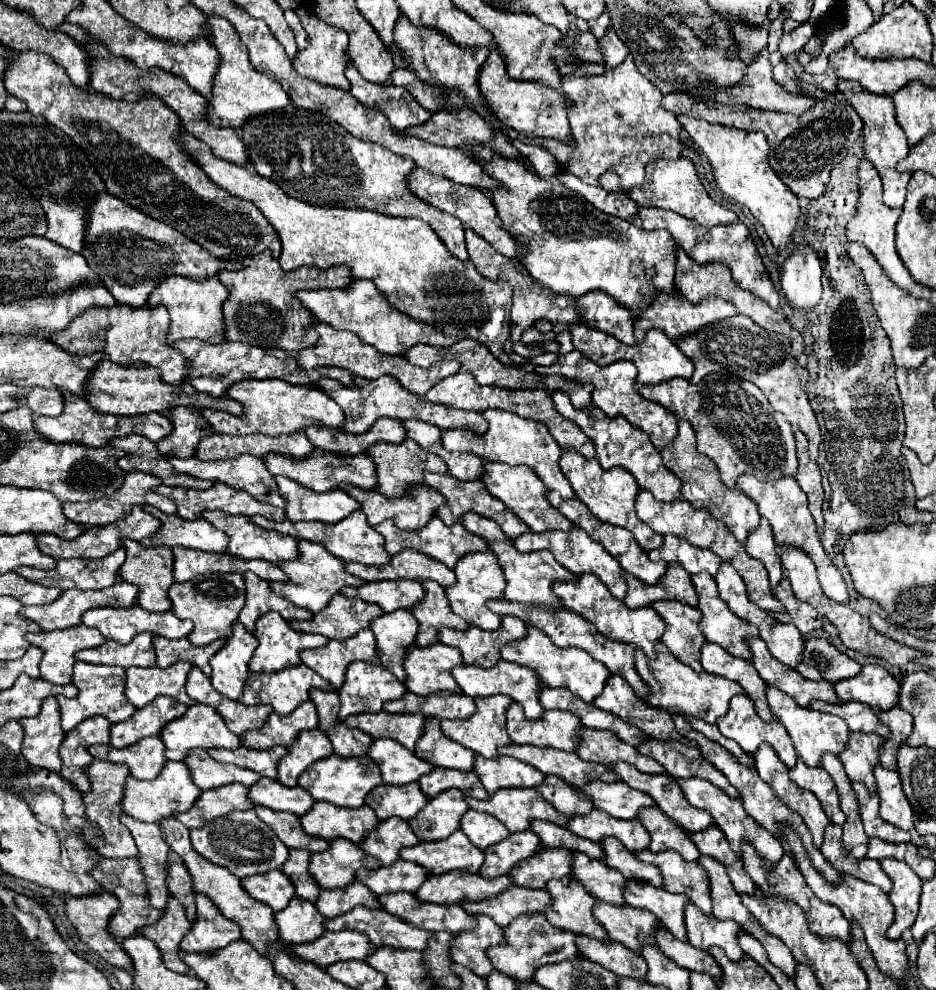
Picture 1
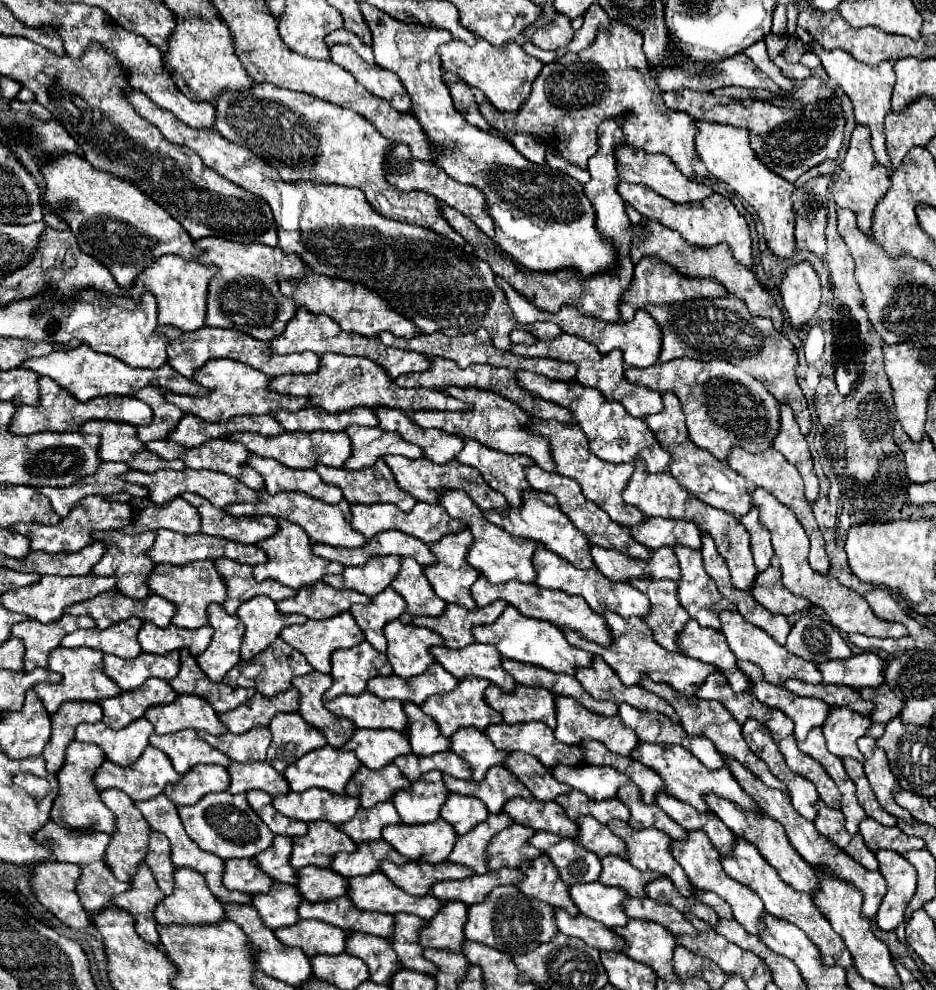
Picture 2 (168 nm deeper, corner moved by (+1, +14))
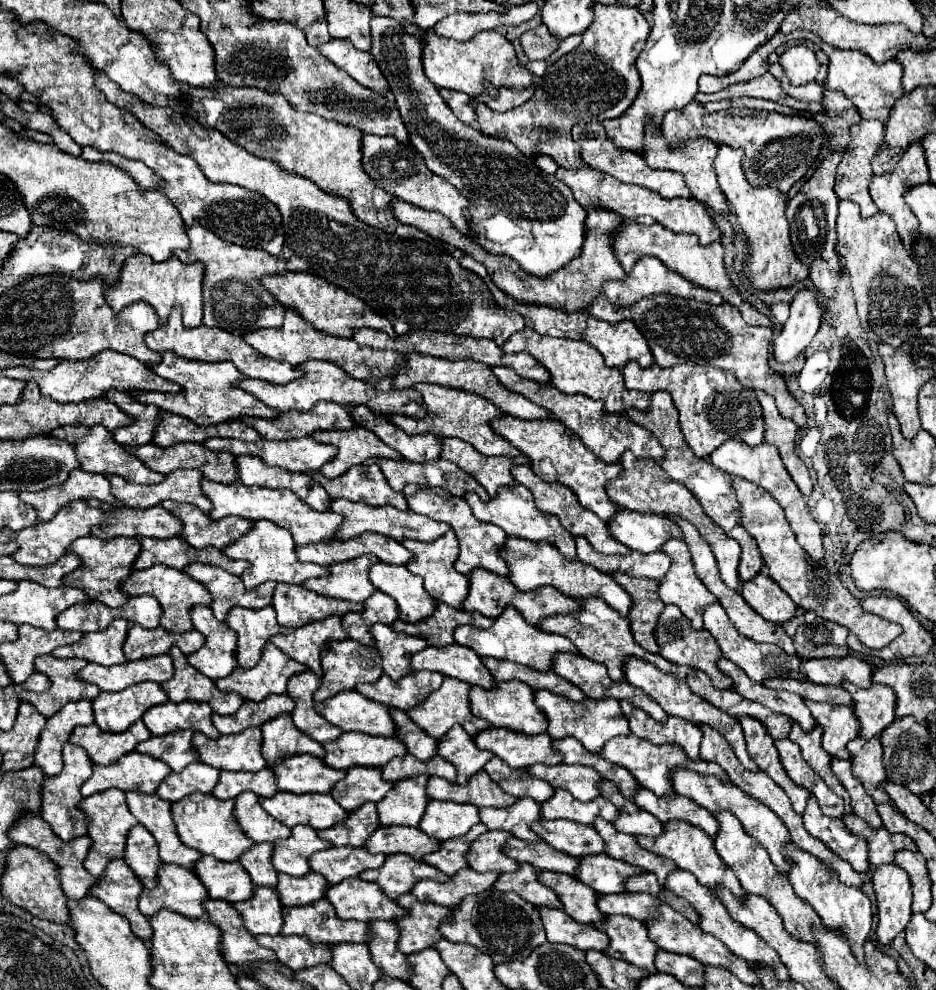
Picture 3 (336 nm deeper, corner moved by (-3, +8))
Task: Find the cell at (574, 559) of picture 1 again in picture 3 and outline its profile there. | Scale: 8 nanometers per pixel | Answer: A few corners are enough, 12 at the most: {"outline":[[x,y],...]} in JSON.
{"outline":[[520,484],[482,502],[464,500],[478,520],[510,536],[550,542],[576,556],[572,534],[534,506]]}

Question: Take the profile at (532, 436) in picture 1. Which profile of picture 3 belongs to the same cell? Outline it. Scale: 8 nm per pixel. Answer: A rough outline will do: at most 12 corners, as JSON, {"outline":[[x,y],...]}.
{"outline":[[416,384],[426,416],[386,416],[408,434],[460,438],[484,456],[520,456],[478,394]]}

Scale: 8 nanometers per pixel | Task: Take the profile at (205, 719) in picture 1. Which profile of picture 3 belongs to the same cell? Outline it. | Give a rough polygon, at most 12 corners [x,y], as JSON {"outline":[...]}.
{"outline":[[166,702],[144,712],[154,736],[198,730],[220,732],[204,702]]}

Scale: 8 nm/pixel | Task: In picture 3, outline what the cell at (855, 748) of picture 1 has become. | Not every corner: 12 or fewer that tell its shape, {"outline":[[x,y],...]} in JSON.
{"outline":[[804,700],[824,728],[830,756],[850,760],[846,744],[858,736],[850,706]]}

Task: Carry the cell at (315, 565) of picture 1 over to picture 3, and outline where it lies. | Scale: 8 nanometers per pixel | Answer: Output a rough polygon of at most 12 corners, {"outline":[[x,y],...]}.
{"outline":[[268,520],[222,550],[246,560],[244,586],[302,584],[328,568],[298,562],[292,534]]}

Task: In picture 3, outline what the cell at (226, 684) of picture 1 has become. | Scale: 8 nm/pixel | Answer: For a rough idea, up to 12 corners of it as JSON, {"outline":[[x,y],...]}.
{"outline":[[192,606],[194,630],[204,646],[188,662],[210,680],[236,664],[236,636],[208,606]]}

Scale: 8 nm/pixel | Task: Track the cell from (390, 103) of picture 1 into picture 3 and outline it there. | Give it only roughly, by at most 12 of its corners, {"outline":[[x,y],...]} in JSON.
{"outline":[[350,40],[318,50],[358,84],[384,94],[388,82],[374,56]]}

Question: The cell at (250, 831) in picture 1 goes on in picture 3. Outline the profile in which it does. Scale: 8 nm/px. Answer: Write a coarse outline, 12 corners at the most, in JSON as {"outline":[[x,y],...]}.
{"outline":[[192,794],[172,804],[184,846],[234,862],[254,842],[232,800]]}

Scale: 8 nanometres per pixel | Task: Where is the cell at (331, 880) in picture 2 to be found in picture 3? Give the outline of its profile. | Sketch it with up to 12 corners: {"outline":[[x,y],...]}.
{"outline":[[316,872],[300,878],[278,874],[276,892],[284,906],[324,898],[328,882]]}

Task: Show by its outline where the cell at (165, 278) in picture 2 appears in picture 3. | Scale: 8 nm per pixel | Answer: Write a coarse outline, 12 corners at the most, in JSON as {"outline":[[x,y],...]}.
{"outline":[[146,254],[124,260],[104,286],[116,314],[146,302],[162,324],[180,304],[184,324],[202,324],[200,262]]}

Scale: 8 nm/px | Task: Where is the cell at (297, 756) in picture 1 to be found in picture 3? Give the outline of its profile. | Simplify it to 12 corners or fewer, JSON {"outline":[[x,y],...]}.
{"outline":[[290,714],[260,726],[262,756],[272,766],[292,754],[324,756]]}

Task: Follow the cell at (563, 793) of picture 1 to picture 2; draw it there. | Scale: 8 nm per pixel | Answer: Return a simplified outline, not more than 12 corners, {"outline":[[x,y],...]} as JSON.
{"outline":[[512,752],[504,766],[512,770],[536,800],[556,800],[570,786],[528,754]]}

